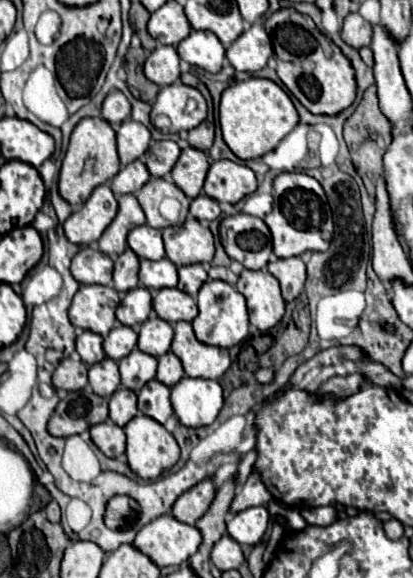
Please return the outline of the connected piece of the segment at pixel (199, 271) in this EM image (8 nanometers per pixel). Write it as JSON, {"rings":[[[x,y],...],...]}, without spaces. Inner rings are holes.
{"rings":[[[195,263],[195,265],[185,265],[179,269],[179,285],[177,289],[189,293],[191,297],[197,297],[197,291],[201,289],[201,285],[207,281],[207,271],[203,269],[203,265]]]}

